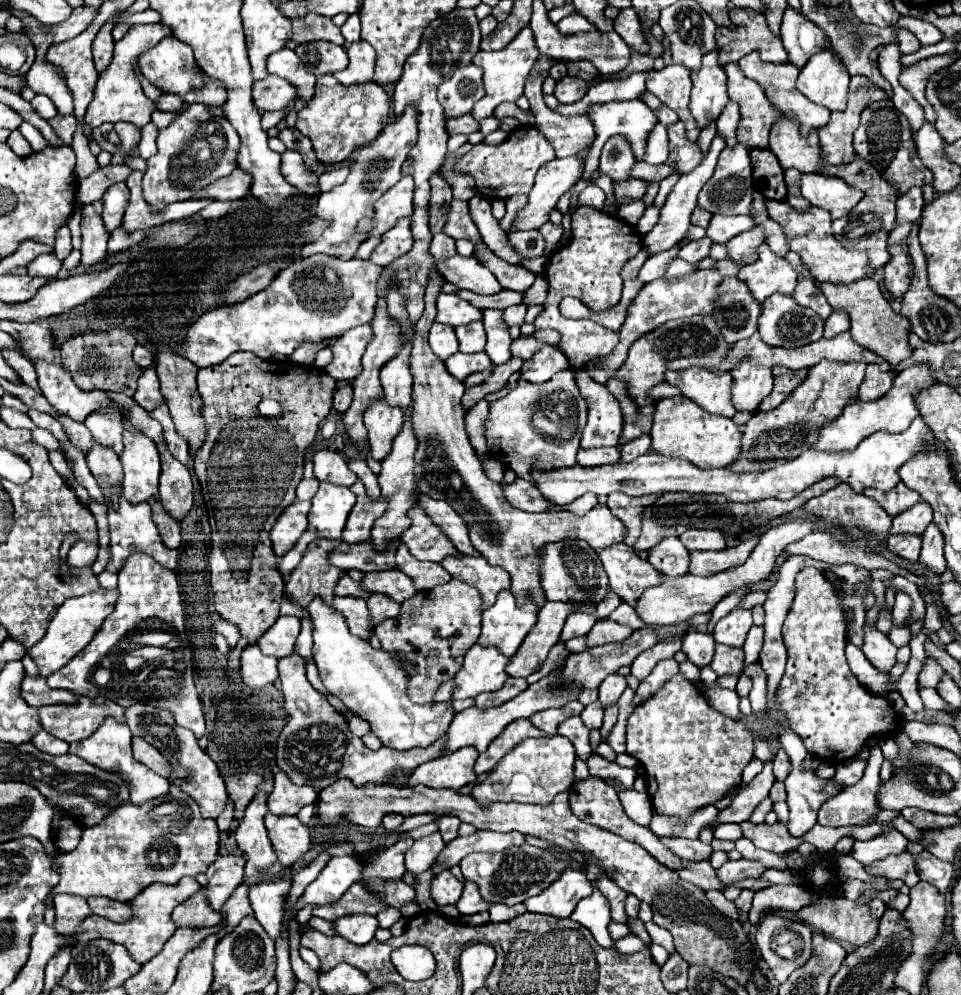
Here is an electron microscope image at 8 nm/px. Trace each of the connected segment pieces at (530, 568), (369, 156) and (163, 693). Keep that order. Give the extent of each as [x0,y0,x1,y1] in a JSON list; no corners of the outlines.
[[412,272,624,606],[300,104,418,260],[46,550,204,738]]

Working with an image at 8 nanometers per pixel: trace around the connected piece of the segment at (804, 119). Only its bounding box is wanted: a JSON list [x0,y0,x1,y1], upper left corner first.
[740,52,830,136]

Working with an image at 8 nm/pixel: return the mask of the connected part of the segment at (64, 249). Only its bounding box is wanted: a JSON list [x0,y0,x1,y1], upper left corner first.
[54,230,72,260]

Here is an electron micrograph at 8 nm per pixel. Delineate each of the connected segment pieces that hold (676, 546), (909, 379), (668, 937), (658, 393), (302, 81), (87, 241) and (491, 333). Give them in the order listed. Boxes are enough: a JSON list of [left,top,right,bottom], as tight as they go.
[[648,538,688,576],[814,364,938,452],[646,922,676,954],[652,382,680,400],[268,48,316,100],[82,204,110,266],[483,309,510,364]]

